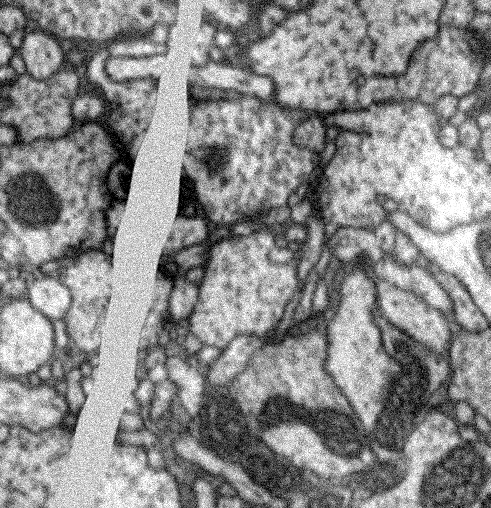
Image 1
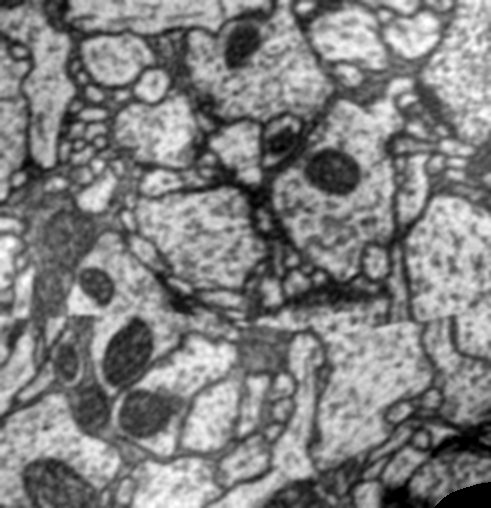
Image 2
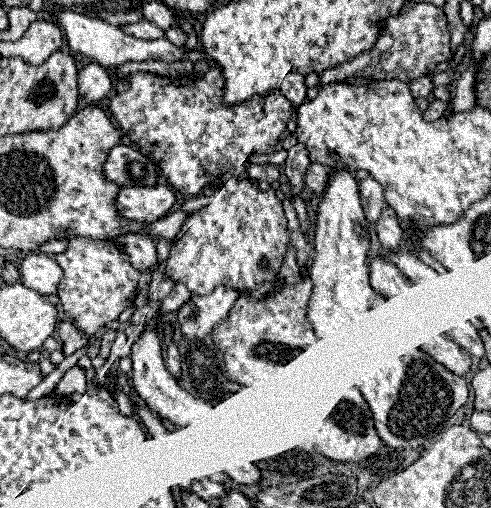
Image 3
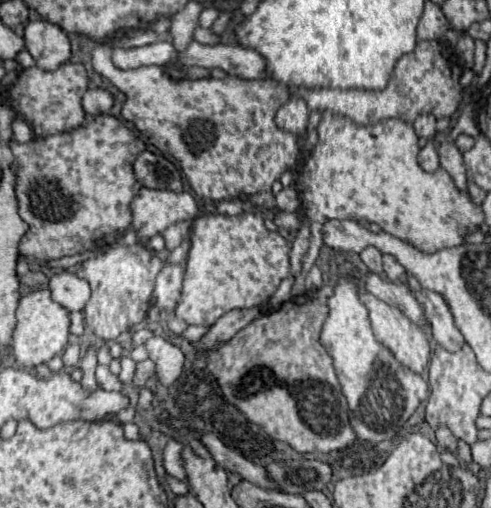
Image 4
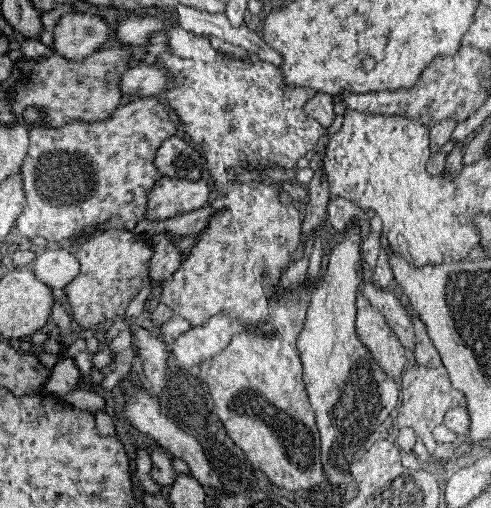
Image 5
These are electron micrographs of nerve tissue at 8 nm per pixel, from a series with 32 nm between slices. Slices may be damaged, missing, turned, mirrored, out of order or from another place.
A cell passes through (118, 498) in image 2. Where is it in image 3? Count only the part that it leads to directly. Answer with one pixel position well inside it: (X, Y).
(483, 421)

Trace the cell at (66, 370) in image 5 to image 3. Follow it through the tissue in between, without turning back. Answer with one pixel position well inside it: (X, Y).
(72, 382)

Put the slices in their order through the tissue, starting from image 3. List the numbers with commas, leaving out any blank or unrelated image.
3, 5, 1, 4, 2

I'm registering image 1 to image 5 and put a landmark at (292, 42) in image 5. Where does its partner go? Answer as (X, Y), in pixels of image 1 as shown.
(279, 65)

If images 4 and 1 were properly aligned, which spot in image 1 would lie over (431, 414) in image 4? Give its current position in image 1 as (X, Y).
(452, 394)

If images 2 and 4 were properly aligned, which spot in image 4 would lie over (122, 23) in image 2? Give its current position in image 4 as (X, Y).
(6, 315)

